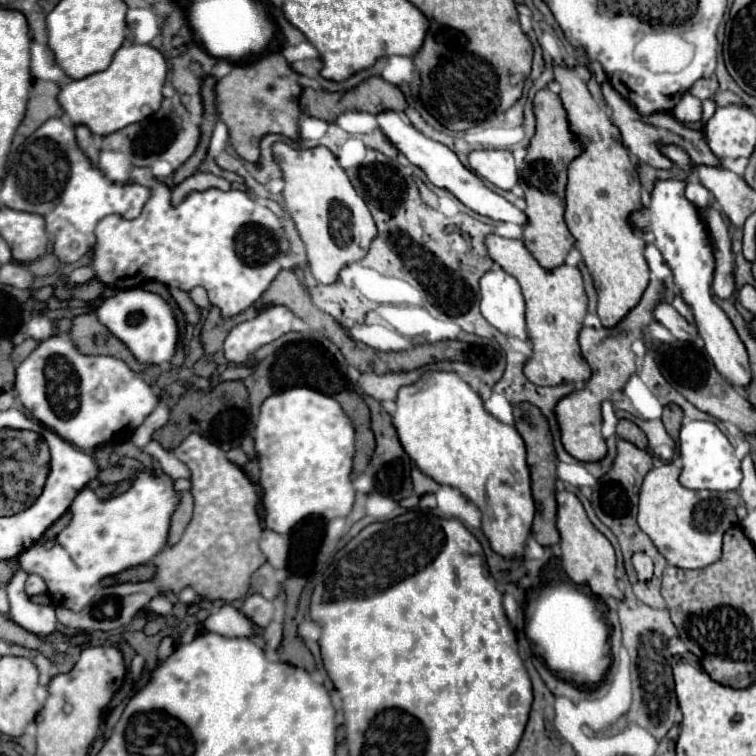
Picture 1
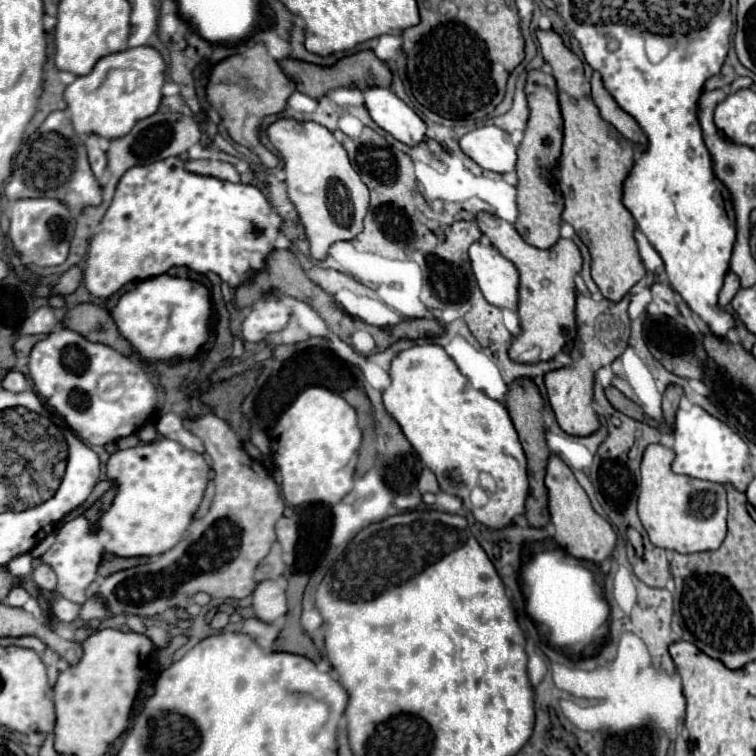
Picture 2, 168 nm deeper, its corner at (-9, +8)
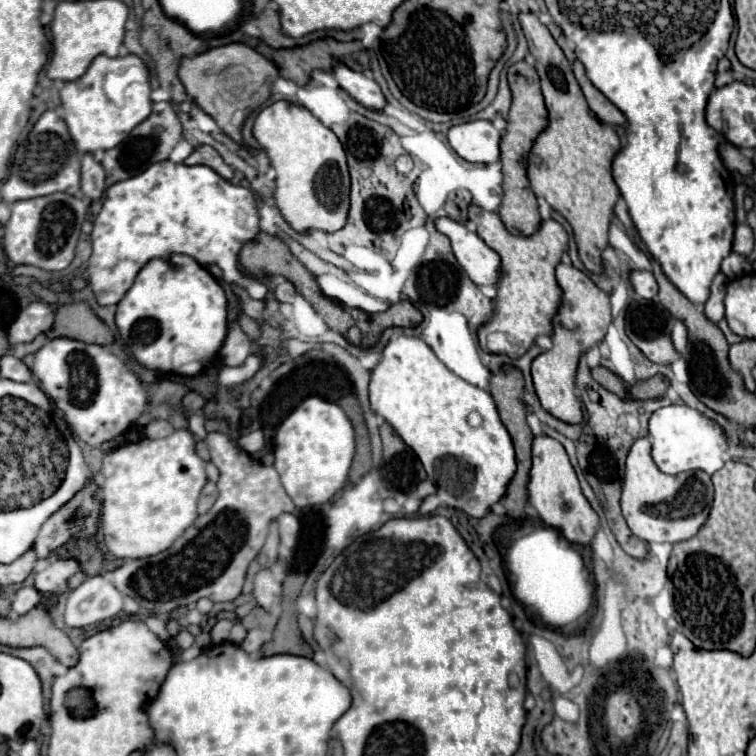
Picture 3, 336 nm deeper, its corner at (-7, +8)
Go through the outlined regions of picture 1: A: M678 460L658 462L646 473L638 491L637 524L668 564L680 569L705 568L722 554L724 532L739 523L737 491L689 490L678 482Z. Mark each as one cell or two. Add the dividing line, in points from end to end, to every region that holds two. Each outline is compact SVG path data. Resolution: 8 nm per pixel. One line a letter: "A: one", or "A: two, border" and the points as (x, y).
A: one

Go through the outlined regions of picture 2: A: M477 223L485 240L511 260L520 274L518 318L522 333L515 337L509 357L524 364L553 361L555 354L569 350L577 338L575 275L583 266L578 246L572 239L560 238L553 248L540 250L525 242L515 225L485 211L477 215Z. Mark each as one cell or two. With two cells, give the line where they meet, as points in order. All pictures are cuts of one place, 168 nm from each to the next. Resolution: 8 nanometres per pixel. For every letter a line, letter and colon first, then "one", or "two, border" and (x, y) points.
A: one

